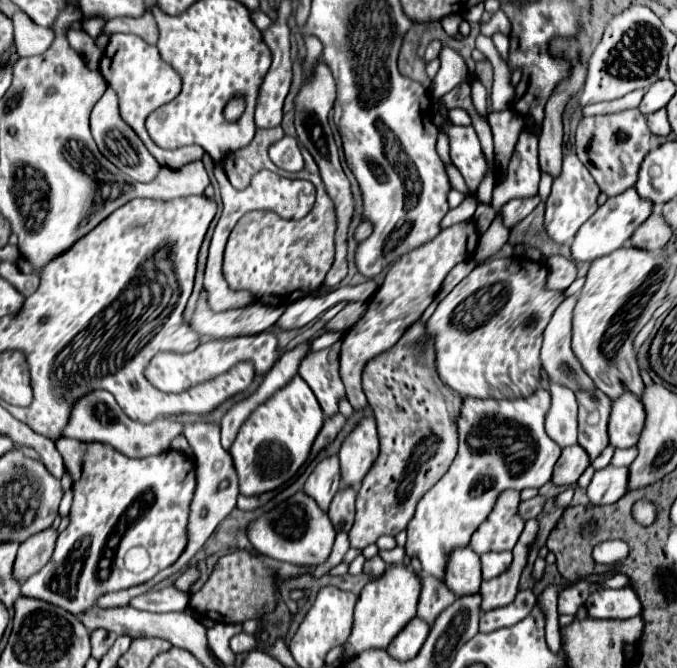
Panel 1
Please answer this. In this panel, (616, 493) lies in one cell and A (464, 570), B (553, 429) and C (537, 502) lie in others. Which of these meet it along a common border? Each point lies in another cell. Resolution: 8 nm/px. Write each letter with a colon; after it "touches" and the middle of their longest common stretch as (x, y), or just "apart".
A: apart
B: apart
C: apart

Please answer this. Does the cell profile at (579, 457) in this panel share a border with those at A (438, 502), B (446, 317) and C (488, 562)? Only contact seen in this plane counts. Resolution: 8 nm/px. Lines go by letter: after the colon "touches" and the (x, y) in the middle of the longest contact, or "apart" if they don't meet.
A: touches (554, 463)
B: apart
C: apart

